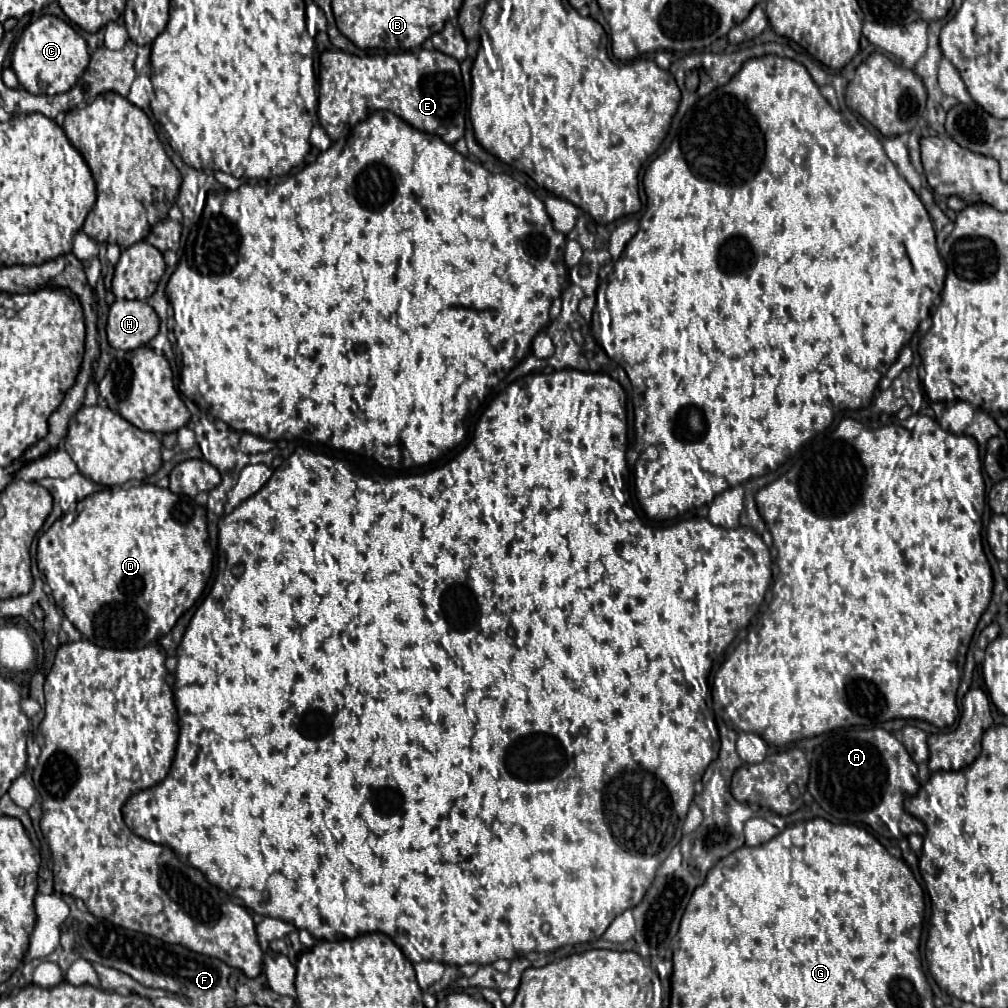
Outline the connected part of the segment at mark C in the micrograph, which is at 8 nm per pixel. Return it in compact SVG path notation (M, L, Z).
M43 15L21 33L13 49L11 67L21 87L27 89L29 93L39 93L37 77L41 77L43 81L51 83L51 95L55 95L55 93L65 93L67 89L71 89L77 83L77 79L83 75L87 63L89 63L89 53L87 53L85 39L77 35L75 29L67 25L65 21L53 15Z

